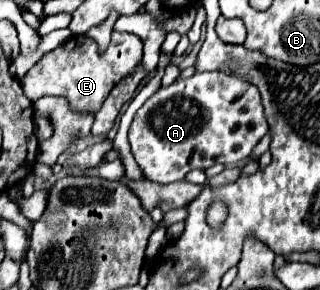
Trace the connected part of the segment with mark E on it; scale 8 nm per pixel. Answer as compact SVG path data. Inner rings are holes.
M113 33L111 45L103 55L97 53L95 41L86 35L71 37L70 41L45 53L31 69L29 75L21 79L23 91L31 101L45 95L55 95L67 99L77 113L97 113L107 99L109 91L127 75L131 75L143 59L143 41L133 33Z

